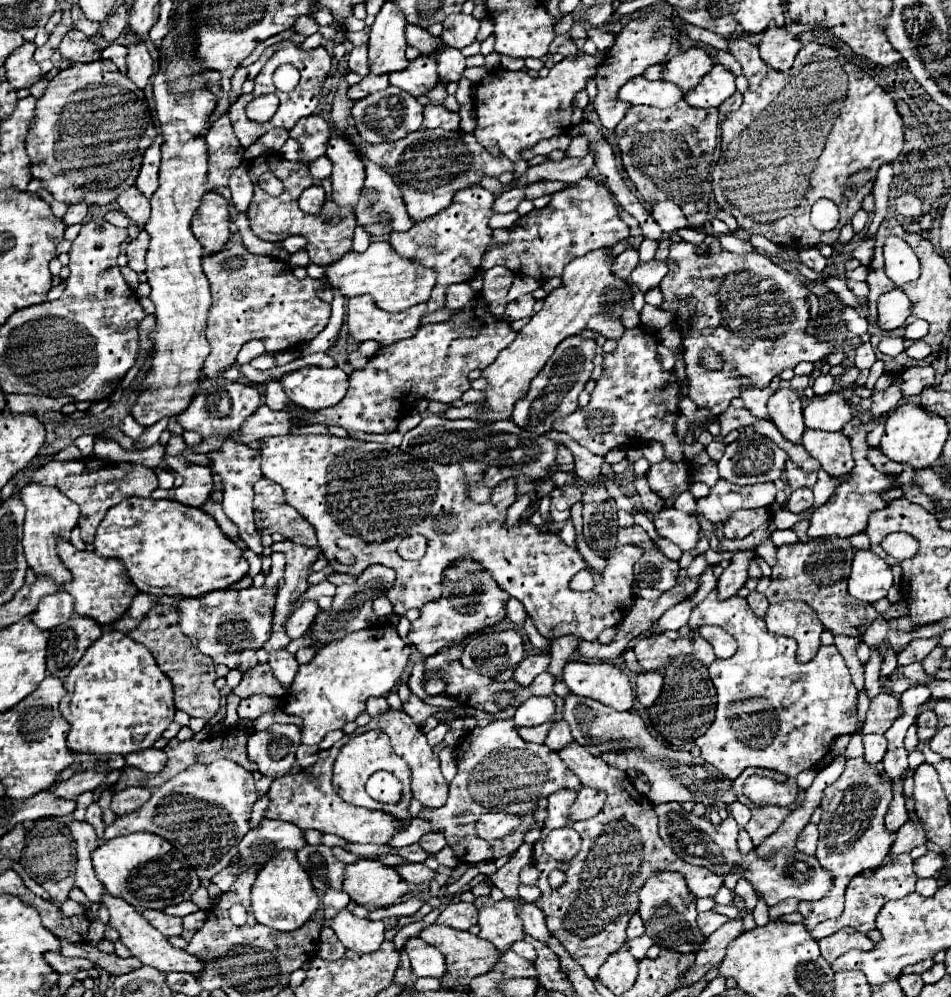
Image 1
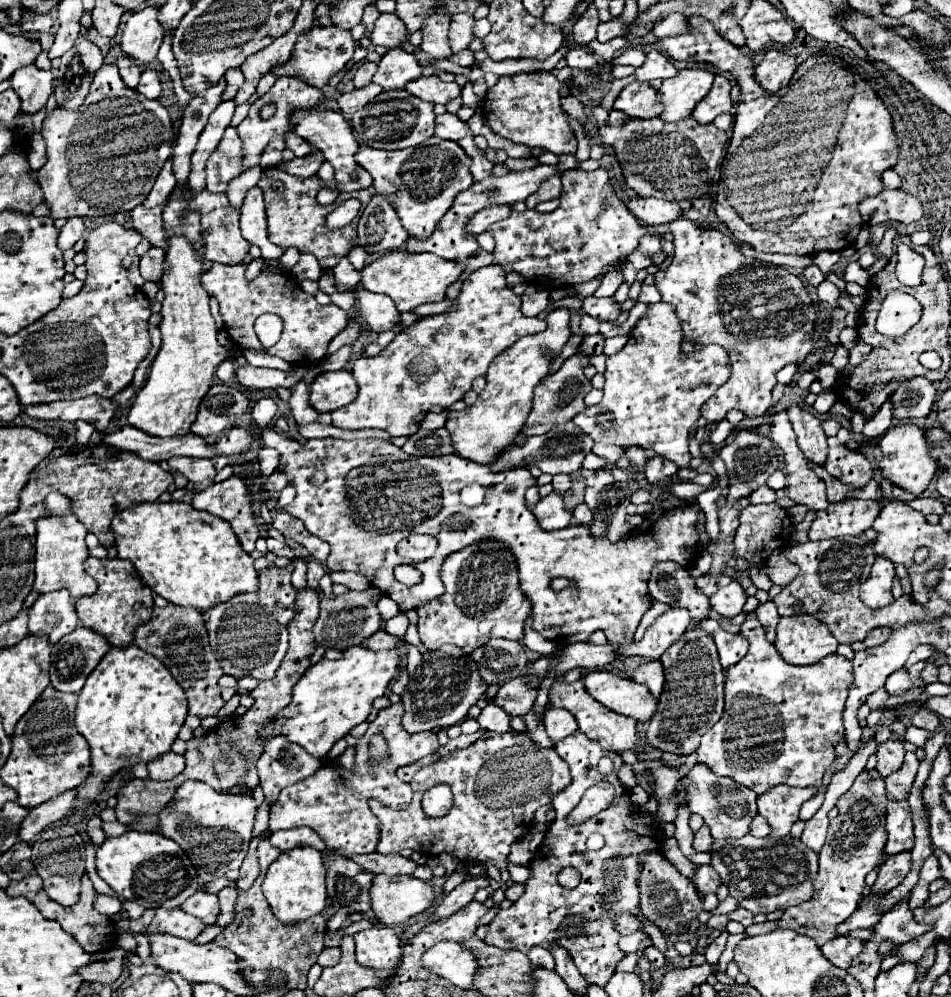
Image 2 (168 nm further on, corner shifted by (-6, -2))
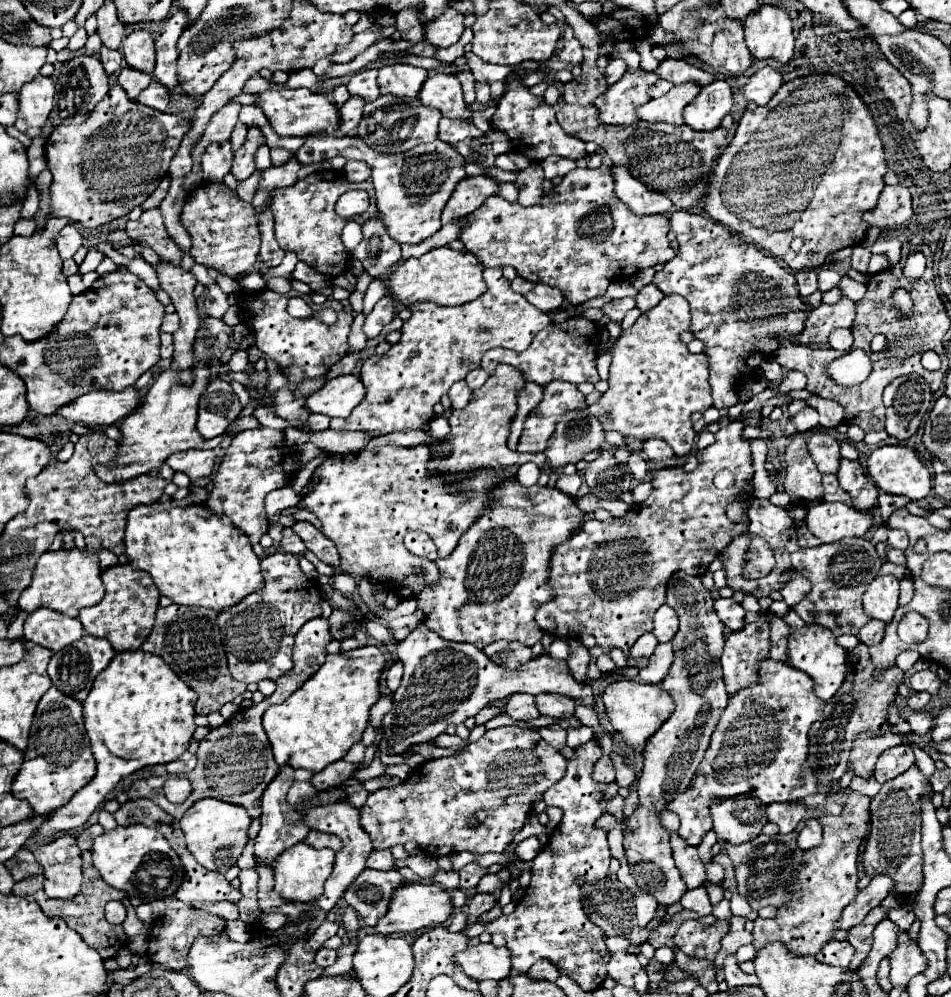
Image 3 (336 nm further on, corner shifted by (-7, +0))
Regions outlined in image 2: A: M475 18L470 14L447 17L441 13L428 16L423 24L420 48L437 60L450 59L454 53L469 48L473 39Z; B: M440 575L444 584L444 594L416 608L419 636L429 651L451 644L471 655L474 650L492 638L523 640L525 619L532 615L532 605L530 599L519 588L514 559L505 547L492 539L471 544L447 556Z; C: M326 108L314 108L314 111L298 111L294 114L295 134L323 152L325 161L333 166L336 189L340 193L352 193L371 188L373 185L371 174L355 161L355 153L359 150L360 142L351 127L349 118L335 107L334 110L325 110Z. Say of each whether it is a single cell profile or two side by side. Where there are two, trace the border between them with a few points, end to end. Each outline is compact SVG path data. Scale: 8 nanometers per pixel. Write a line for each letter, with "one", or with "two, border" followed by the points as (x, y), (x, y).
A: two, border (450, 17), (447, 39), (450, 50), (453, 53)
B: one
C: one

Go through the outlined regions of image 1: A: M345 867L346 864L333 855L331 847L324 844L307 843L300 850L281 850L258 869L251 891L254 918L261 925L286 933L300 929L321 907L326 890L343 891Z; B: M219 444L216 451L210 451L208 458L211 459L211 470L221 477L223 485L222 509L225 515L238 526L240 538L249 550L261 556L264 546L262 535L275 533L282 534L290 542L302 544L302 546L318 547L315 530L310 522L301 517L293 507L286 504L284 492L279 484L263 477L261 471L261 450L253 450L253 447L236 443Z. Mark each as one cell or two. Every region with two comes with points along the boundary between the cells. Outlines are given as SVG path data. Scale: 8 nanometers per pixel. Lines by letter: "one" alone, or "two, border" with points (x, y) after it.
A: two, border (296, 850), (298, 863), (310, 878), (313, 888), (321, 897)
B: two, border (262, 477), (253, 485), (252, 502), (254, 524), (256, 530), (261, 535)

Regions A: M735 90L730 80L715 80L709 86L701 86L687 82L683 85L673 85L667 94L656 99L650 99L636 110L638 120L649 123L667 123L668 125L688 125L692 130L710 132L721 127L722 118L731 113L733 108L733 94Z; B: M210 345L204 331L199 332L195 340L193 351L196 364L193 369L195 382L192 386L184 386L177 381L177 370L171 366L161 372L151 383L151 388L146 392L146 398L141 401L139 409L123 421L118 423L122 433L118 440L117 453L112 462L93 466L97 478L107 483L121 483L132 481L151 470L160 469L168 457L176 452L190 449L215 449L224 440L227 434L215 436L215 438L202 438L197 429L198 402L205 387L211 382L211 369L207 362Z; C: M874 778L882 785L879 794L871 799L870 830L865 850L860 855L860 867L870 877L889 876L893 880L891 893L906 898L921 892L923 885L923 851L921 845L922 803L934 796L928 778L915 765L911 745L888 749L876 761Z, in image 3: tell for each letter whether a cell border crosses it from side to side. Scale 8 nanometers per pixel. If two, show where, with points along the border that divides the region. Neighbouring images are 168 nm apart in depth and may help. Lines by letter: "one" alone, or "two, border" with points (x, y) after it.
A: two, border (701, 89), (683, 108), (683, 123)
B: one
C: two, border (914, 765), (897, 775), (881, 784)

